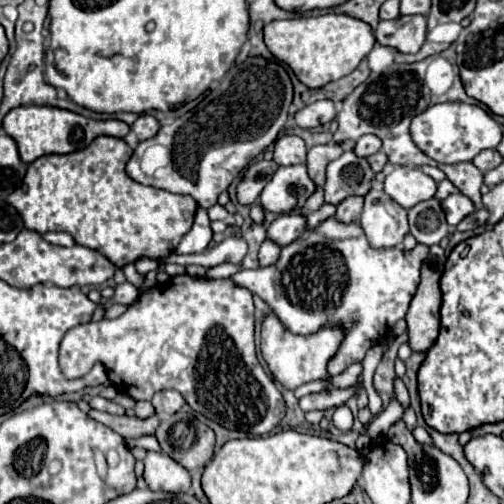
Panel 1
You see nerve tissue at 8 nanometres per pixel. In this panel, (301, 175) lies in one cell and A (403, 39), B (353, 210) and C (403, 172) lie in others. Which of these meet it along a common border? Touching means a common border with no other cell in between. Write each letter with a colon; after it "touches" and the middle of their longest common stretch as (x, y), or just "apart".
A: apart
B: apart
C: apart

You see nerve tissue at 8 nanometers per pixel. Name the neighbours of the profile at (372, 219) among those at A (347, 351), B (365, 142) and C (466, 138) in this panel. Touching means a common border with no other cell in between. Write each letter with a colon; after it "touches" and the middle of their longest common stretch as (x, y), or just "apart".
A: touches (370, 243)
B: apart
C: apart

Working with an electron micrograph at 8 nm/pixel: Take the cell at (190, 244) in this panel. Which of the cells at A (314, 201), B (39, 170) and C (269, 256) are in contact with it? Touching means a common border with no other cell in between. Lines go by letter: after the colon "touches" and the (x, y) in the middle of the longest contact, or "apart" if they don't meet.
A: apart
B: touches (187, 230)
C: apart

